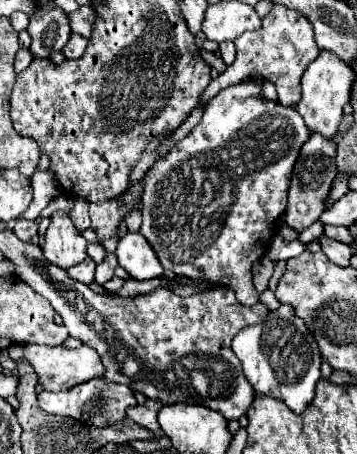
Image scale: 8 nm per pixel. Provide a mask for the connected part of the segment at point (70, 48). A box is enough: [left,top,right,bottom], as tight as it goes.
[62,33,88,59]

